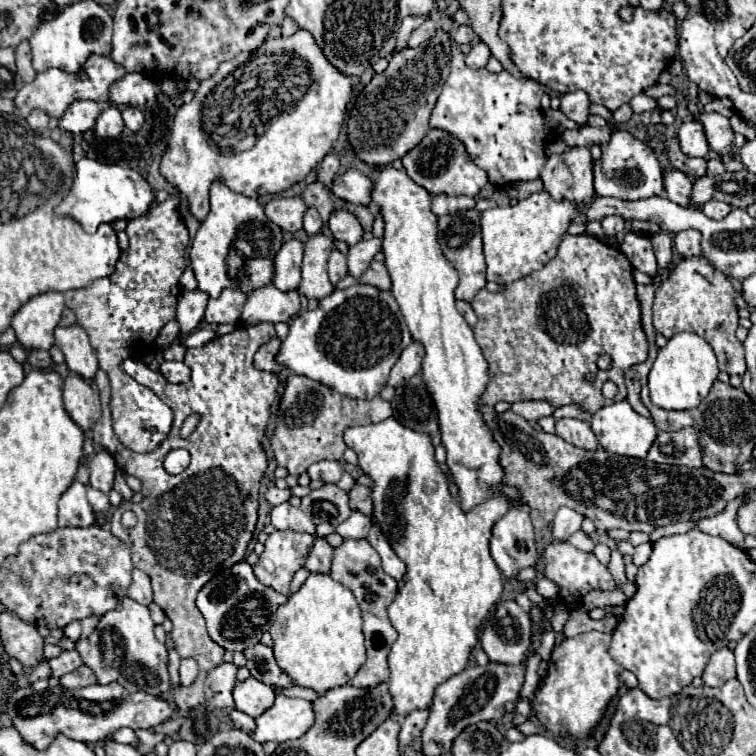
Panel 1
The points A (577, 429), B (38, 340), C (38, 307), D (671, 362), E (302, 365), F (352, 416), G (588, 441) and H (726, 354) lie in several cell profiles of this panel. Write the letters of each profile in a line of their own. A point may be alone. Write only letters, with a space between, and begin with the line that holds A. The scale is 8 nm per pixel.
A G
B C
D
E
F
H

